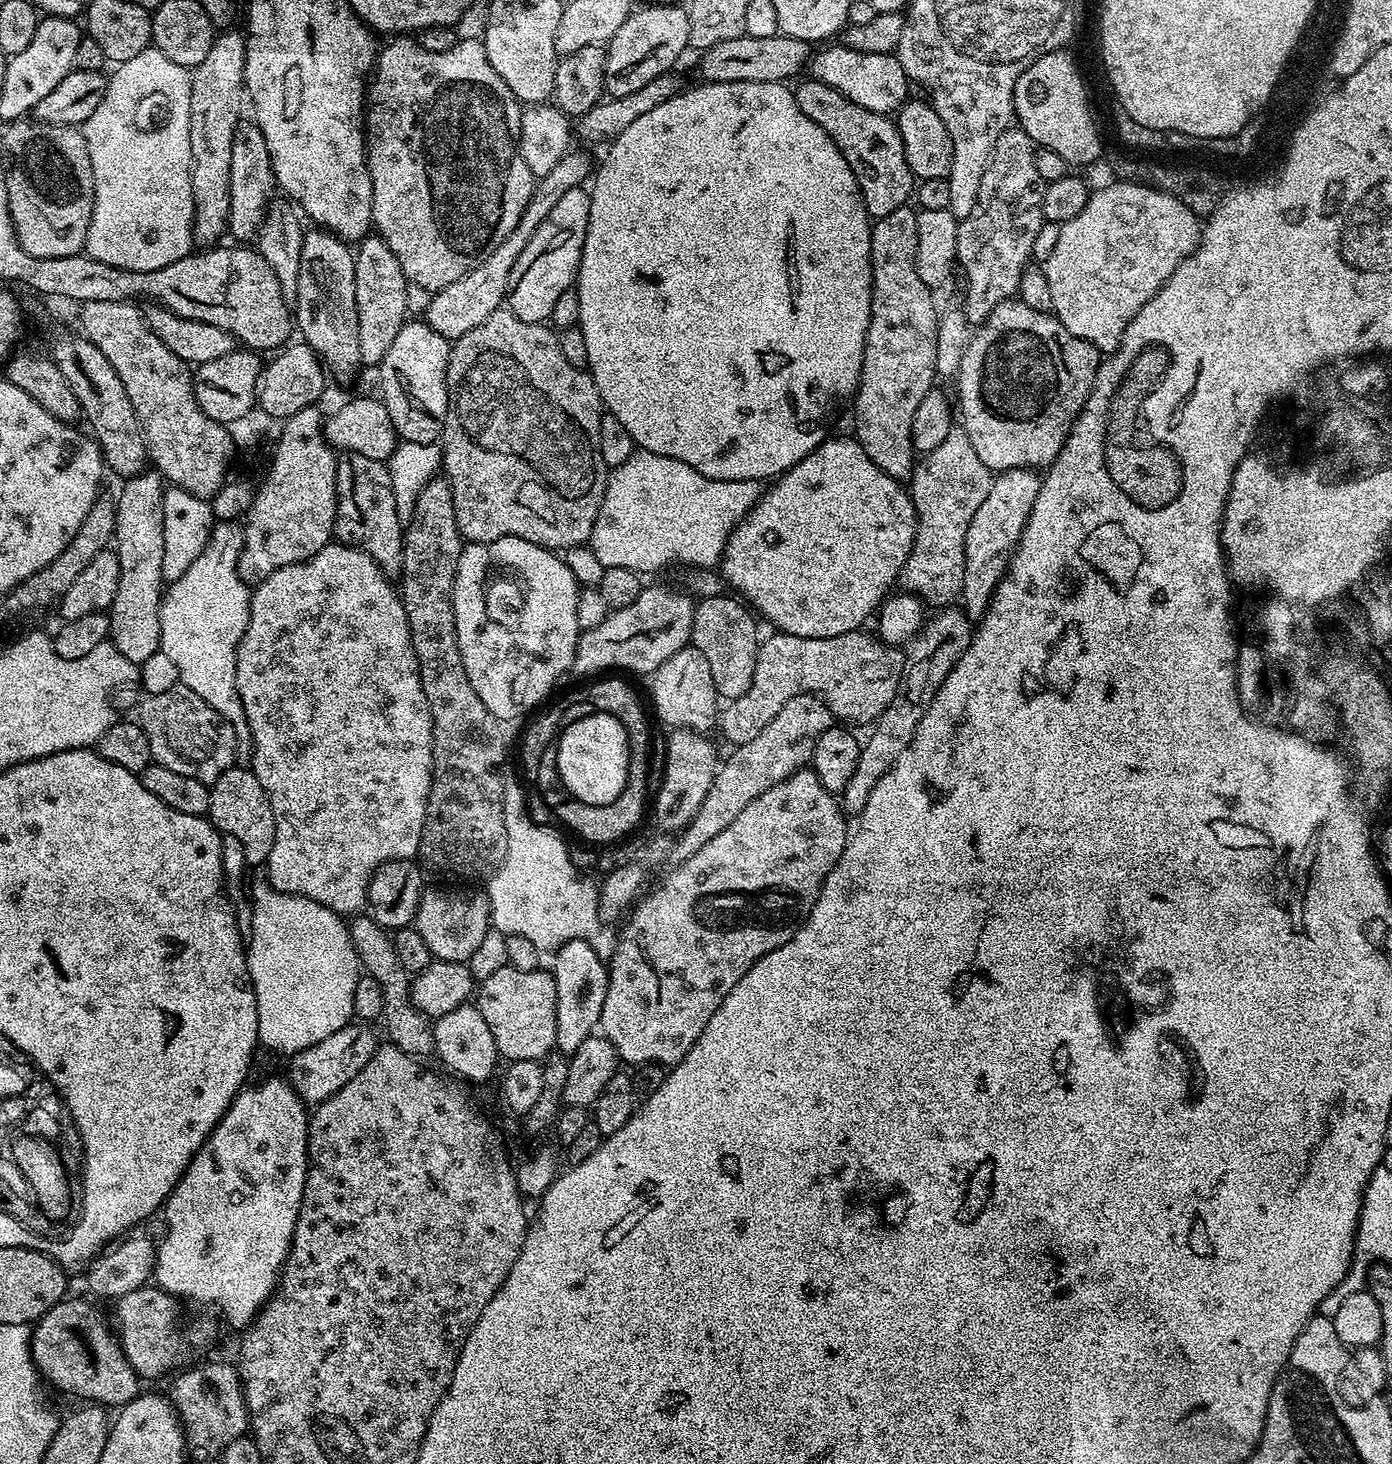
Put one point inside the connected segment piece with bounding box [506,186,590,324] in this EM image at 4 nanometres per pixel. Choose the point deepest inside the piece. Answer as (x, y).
(550, 264)

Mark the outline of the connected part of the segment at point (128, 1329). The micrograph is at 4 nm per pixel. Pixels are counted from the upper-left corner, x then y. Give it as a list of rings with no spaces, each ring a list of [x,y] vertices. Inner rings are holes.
[[[159,1286],[130,1290],[130,1294],[121,1296],[115,1301],[114,1331],[130,1366],[137,1376],[145,1381],[156,1380],[159,1376],[166,1375],[171,1368],[181,1367],[180,1328],[176,1325],[180,1308],[176,1304],[179,1304],[177,1297],[171,1296]]]

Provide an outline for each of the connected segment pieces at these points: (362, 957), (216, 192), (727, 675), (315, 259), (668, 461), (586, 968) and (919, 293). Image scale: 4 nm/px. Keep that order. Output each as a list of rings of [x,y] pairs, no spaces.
[[[360,914],[353,920],[356,921],[348,924],[348,933],[352,935],[352,945],[356,951],[356,957],[360,960],[361,969],[367,975],[374,977],[382,986],[384,998],[382,1024],[388,1027],[387,1039],[406,1054],[417,1058],[428,1058],[424,1057],[428,1055],[431,1057],[436,1042],[430,1017],[418,1011],[416,1003],[412,1001],[413,973],[408,972],[406,966],[402,966],[401,960],[398,959],[395,939],[390,935],[389,929],[381,928],[371,915]]]
[[[224,30],[213,39],[210,46],[210,54],[206,58],[195,61],[191,69],[192,81],[190,82],[190,154],[192,155],[192,189],[194,190],[194,206],[196,207],[196,217],[192,223],[192,234],[195,243],[200,246],[212,246],[217,243],[220,235],[225,235],[228,226],[228,215],[230,214],[230,150],[237,143],[236,127],[240,124],[240,107],[246,104],[246,89],[244,86],[244,67],[246,66],[246,36],[243,31],[232,32]]]
[[[732,594],[711,596],[696,604],[690,644],[702,650],[714,678],[717,697],[725,701],[736,700],[746,694],[746,690],[750,690],[750,682],[754,682],[756,655],[760,653],[761,646],[761,641],[756,640],[755,619],[757,617]]]
[[[319,226],[313,227],[311,230],[305,231],[304,241],[302,242],[302,262],[298,265],[298,290],[296,291],[296,299],[294,301],[294,324],[301,332],[303,343],[308,344],[316,351],[320,357],[325,369],[336,378],[340,384],[348,384],[356,376],[356,371],[362,368],[360,355],[358,354],[358,310],[356,309],[356,258],[353,249],[349,247],[345,241],[334,233],[327,231]]]
[[[637,450],[622,462],[622,466],[611,469],[592,531],[592,556],[601,569],[625,568],[641,574],[656,572],[667,564],[715,569],[724,555],[730,534],[756,505],[761,491],[762,484],[758,480],[711,480],[706,474],[698,474],[694,466],[678,462],[678,458]]]
[[[571,940],[556,949],[554,959],[556,965],[550,968],[552,977],[556,980],[556,1048],[570,1054],[586,1042],[588,1036],[597,1031],[602,1014],[602,1002],[606,1002],[608,993],[608,970],[605,961],[600,961],[598,953],[592,949],[593,945],[587,940]]]
[[[905,206],[879,217],[872,225],[872,305],[864,343],[864,361],[856,400],[854,438],[870,462],[890,478],[904,482],[914,467],[912,427],[914,413],[926,394],[933,391],[938,350],[938,307],[933,289],[922,282],[916,265],[918,250],[917,209]]]

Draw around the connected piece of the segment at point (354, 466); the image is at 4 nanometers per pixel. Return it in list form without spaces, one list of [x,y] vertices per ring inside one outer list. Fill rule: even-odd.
[[[350,452],[341,455],[336,461],[336,527],[334,536],[339,543],[360,548],[389,578],[401,575],[404,567],[405,525],[398,520],[398,506],[394,506],[394,486],[390,482],[387,463],[383,460],[366,458],[366,454]]]

